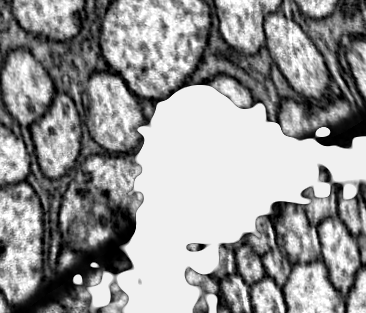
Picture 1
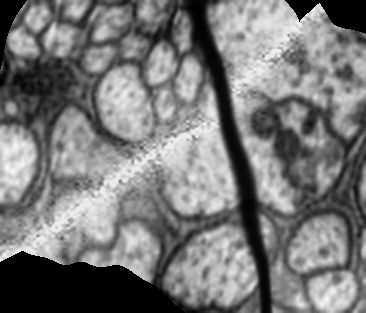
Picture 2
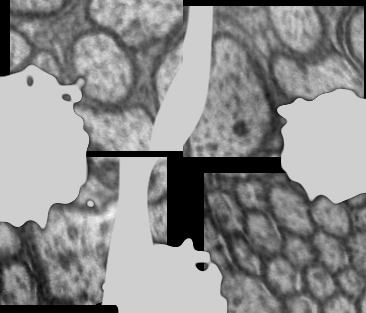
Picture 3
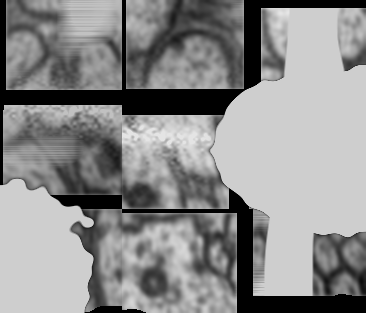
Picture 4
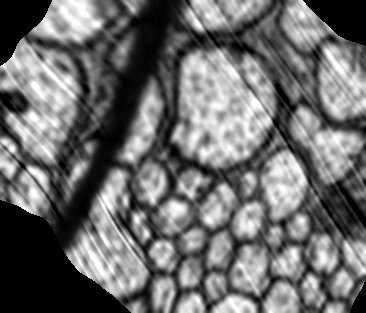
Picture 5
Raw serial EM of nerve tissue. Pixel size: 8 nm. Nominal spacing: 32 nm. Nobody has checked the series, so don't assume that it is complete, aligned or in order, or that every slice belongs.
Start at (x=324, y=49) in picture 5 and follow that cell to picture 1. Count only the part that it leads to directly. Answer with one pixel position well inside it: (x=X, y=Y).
(x=297, y=56)

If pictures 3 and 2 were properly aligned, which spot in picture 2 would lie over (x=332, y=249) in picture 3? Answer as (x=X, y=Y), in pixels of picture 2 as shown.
(x=182, y=31)

